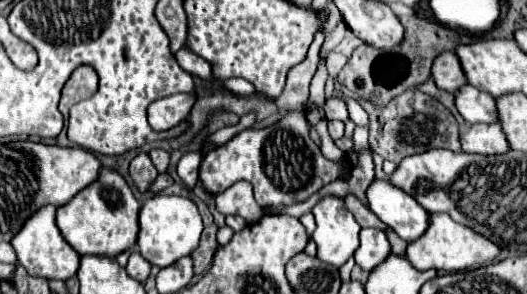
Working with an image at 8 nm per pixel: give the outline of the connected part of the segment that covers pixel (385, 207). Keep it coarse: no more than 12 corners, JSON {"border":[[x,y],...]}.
{"border":[[390,182],[366,190],[370,210],[402,240],[418,240],[430,214]]}

